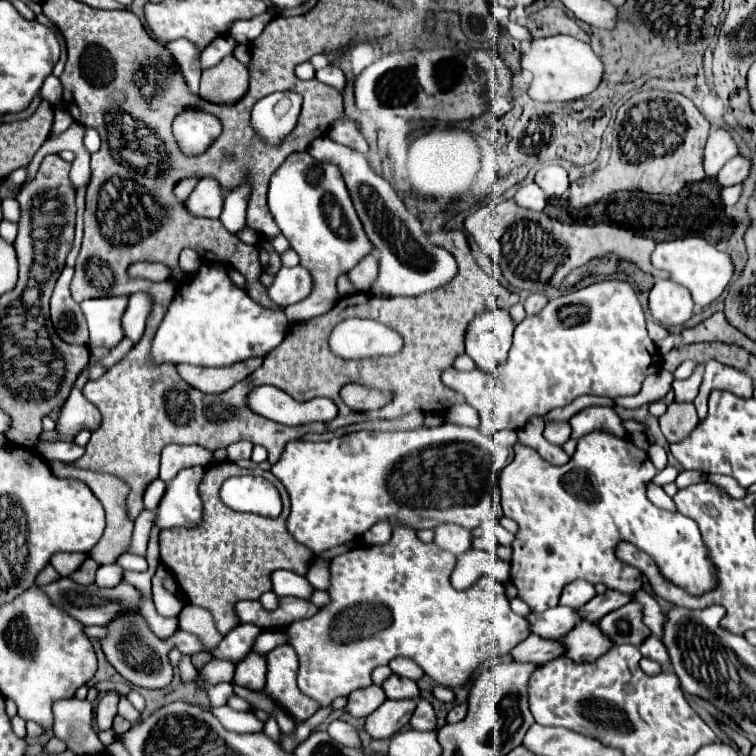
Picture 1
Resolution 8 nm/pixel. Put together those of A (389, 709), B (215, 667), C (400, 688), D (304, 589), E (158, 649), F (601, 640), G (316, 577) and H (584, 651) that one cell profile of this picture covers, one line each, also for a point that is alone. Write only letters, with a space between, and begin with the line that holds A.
A
B
C
D
E
F H
G

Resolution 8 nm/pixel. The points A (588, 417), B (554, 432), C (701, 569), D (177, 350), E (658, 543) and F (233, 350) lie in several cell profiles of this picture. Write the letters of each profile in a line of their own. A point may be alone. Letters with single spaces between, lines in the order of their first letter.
A
B
C E
D F

